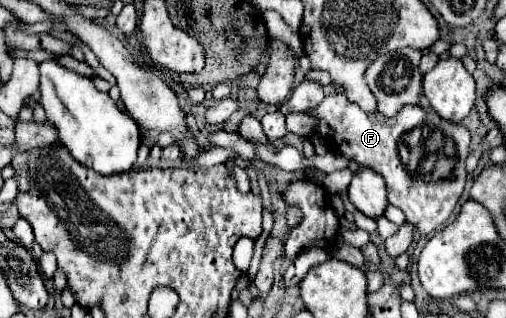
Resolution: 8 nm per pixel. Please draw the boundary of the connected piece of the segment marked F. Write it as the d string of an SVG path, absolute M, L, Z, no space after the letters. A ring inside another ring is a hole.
M344 94L326 96L324 102L310 114L320 118L324 128L328 126L328 134L324 134L324 138L332 150L354 158L360 168L372 168L384 176L388 186L388 202L404 212L406 222L416 228L416 238L428 238L450 218L466 184L466 158L470 154L470 132L462 124L446 122L438 114L424 112L420 106L402 108L398 118L384 118L380 112L366 114L358 108L358 104L348 102ZM422 126L440 130L444 136L444 142L438 150L440 176L422 176L406 166L410 156L404 136Z

